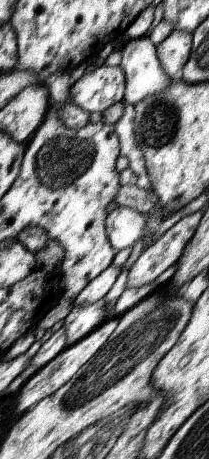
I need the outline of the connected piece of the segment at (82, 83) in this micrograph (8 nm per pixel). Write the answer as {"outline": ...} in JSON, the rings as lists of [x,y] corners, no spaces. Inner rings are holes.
{"outline":[[[103,63],[78,79],[70,88],[70,96],[73,104],[90,114],[103,112],[112,104],[123,101],[125,91],[124,70]]]}

